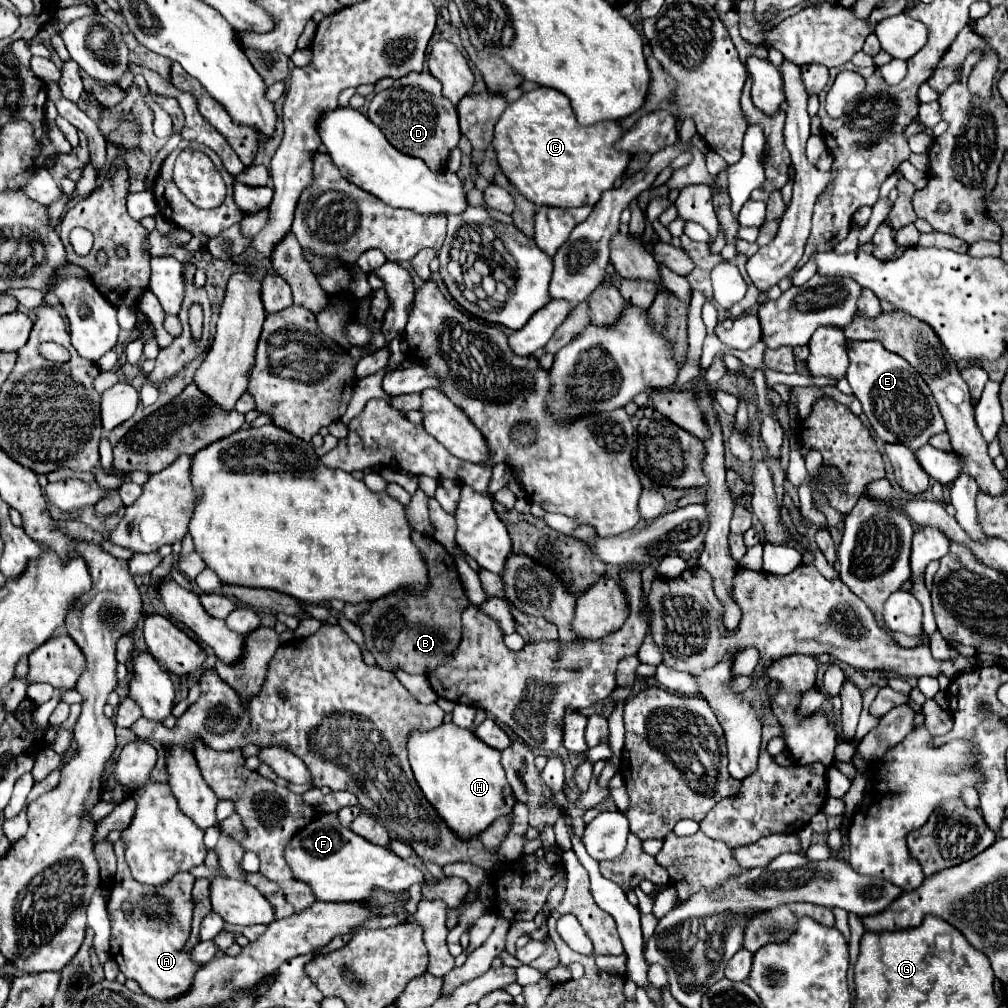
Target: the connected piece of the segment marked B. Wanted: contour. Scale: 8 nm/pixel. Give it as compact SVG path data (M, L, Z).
M413 532L413 542L425 554L425 560L429 566L429 588L425 590L423 596L413 596L407 590L399 590L387 598L375 600L369 608L369 612L365 612L361 616L361 630L365 634L365 646L375 656L379 668L383 668L387 672L403 670L407 674L427 676L439 664L443 664L445 658L453 656L455 648L459 646L459 642L461 642L461 614L469 606L469 600L467 600L463 584L459 580L459 574L455 568L455 558L439 542L435 542L429 536L421 536L421 534Z

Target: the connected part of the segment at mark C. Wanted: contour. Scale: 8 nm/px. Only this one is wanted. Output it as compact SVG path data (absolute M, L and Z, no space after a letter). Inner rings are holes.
M555 88L525 92L507 106L493 130L491 146L495 160L507 180L535 206L573 208L597 204L605 190L625 172L631 156L617 152L613 144L621 138L619 122L579 126L565 94Z

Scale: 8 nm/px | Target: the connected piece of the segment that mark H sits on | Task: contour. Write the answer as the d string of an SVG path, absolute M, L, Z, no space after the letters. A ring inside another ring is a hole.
M441 724L431 732L413 732L407 750L415 782L459 840L471 840L497 818L511 814L515 796L501 766L501 752L483 744L471 730Z

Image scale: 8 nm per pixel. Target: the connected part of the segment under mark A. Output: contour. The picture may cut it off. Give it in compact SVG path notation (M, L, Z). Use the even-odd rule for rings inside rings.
M117 840L113 846L115 846L115 854L117 854L119 864L117 864L117 874L113 878L111 898L109 898L111 956L119 964L121 972L125 974L125 978L135 980L147 996L151 996L155 1000L173 1000L175 996L183 996L183 994L187 994L191 990L193 974L201 968L201 964L195 964L195 960L191 960L191 950L185 950L189 934L191 934L191 914L193 914L193 896L191 896L191 890L193 890L195 878L189 872L179 872L165 886L139 884L139 882L133 880L131 870L127 868L123 842ZM125 900L129 900L135 906L135 912L129 914L129 916L121 912L121 904Z

